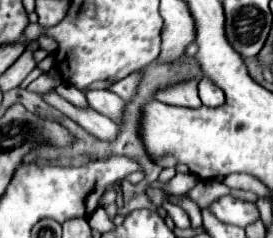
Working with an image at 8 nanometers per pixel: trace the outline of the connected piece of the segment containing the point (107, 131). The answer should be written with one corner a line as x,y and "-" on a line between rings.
57,92
45,94
45,100
47,100
47,104
51,104
57,110
61,110
63,114
67,114
71,120
75,120
79,126
83,126
89,134
93,134
99,140
111,142
119,134
119,126
111,118
107,118
107,116
103,116
91,108
75,108
67,100
63,100

